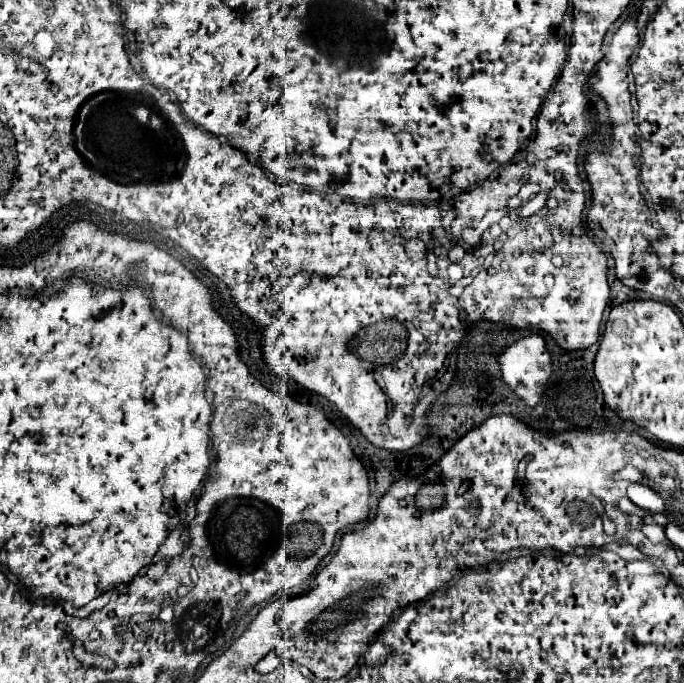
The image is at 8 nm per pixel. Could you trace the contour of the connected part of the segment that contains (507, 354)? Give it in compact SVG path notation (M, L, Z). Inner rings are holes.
M525 335L521 339L517 339L513 345L505 347L499 355L499 365L501 365L501 373L503 373L503 383L519 397L523 399L529 407L535 407L543 393L545 393L545 387L549 383L549 377L551 377L551 355L545 347L545 341L543 337L539 335Z

